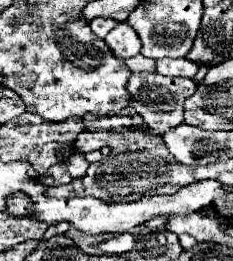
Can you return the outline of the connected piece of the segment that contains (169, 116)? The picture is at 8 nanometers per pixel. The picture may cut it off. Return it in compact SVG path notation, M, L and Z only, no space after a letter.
M133 73L127 81L127 91L131 93L131 107L143 117L145 125L157 135L167 133L175 125L183 123L183 101L195 93L197 85L193 79L183 77L163 77L159 73Z

